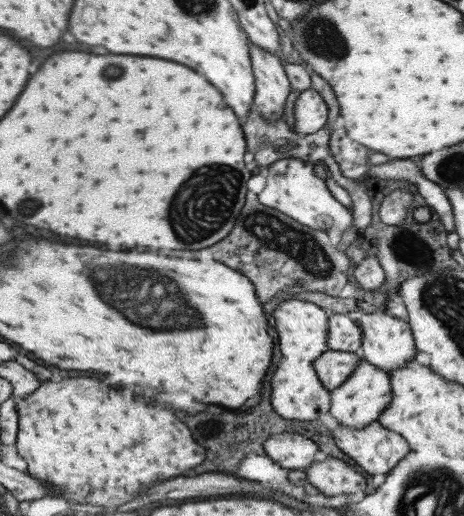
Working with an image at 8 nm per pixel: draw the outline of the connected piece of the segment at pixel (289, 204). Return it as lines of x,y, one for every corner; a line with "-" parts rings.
282,158
272,162
267,167
265,188
256,197
258,202
269,208
279,210
281,214
293,218
303,226
325,231
331,229
340,233
353,224
352,213
347,207
341,206
328,192
323,179
313,174
313,164
298,158

